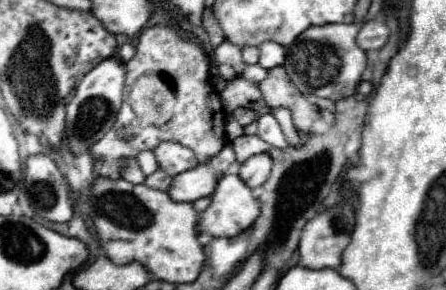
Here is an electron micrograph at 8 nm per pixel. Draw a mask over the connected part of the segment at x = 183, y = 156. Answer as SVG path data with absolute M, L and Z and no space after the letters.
M175 143L159 145L159 149L155 149L155 157L159 161L159 167L165 169L169 175L179 175L197 165L197 159L191 149Z

